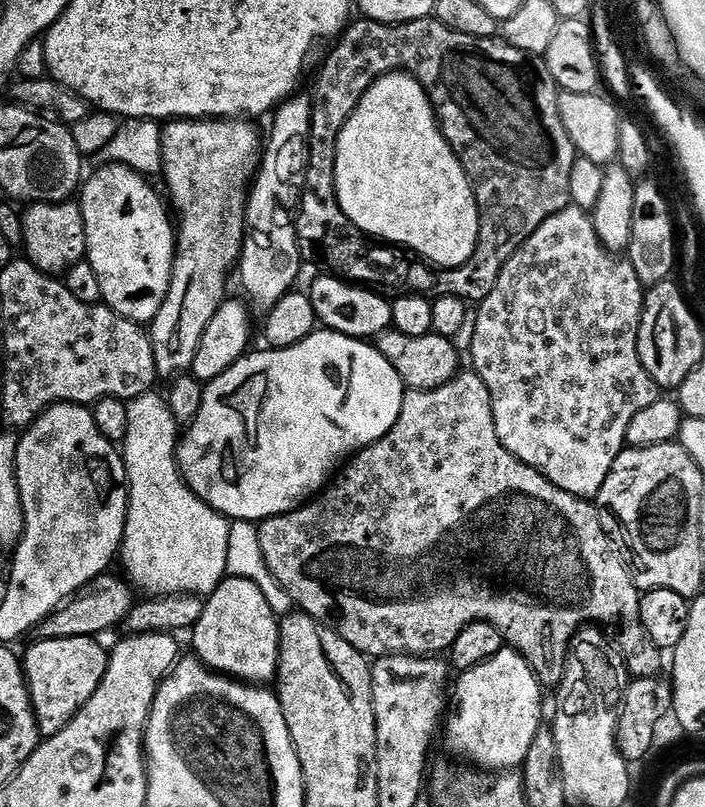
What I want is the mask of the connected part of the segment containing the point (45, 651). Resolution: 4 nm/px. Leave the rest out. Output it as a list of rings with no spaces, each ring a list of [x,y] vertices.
[[[83,636],[82,638],[58,638],[57,640],[37,639],[37,644],[28,648],[28,653],[23,653],[22,663],[24,675],[28,678],[28,692],[32,695],[32,708],[36,711],[36,724],[40,727],[41,737],[57,736],[64,725],[75,717],[81,708],[90,702],[90,698],[98,690],[104,680],[110,659],[109,649],[100,645],[99,639]]]

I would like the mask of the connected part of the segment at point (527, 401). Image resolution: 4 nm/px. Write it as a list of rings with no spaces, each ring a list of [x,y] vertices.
[[[575,206],[562,209],[558,214],[546,218],[534,234],[530,234],[527,242],[517,250],[506,262],[506,266],[498,274],[498,282],[486,299],[479,301],[474,312],[472,328],[472,364],[471,367],[486,382],[490,390],[492,409],[494,410],[494,426],[498,430],[498,438],[510,454],[514,454],[526,466],[538,470],[554,486],[574,494],[580,500],[595,501],[602,490],[618,454],[628,444],[630,422],[634,422],[634,414],[638,410],[646,410],[658,398],[658,386],[650,378],[650,374],[642,366],[642,358],[638,358],[638,330],[640,319],[644,317],[644,283],[634,274],[634,266],[623,255],[608,251],[594,230],[594,222],[587,211]]]

